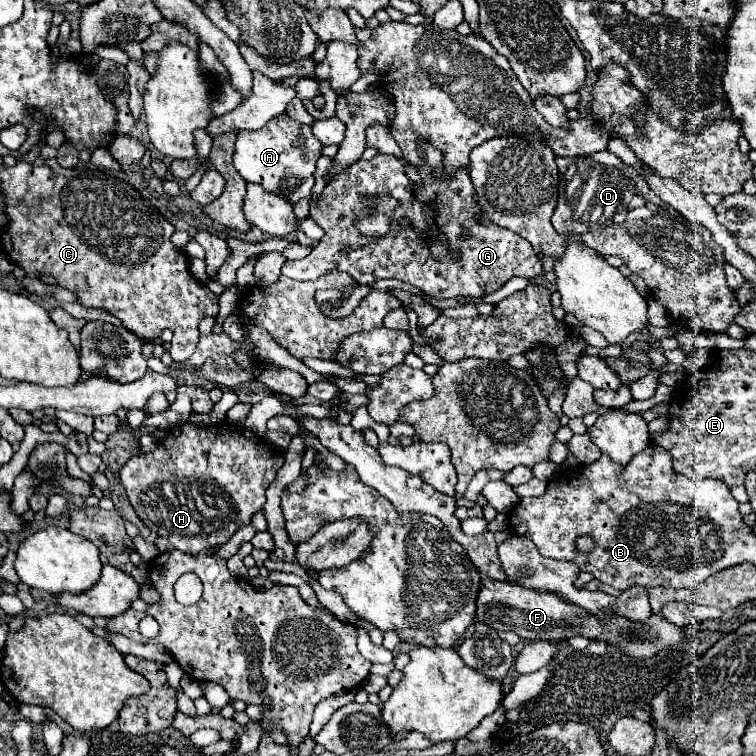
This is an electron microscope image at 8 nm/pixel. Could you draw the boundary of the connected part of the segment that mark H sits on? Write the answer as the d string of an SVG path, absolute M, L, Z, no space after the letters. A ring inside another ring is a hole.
M230 421L216 425L184 423L168 429L154 453L132 457L120 471L120 479L136 515L152 533L168 539L182 553L200 553L224 545L240 527L252 521L252 515L264 507L264 493L282 463L282 453L276 453L266 439L242 425Z

